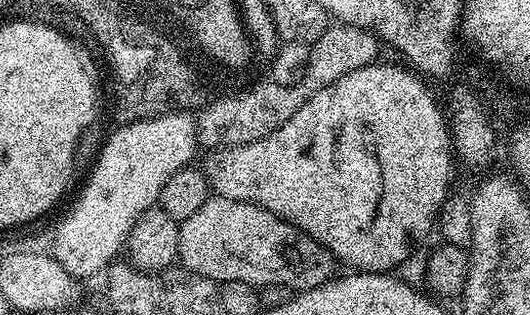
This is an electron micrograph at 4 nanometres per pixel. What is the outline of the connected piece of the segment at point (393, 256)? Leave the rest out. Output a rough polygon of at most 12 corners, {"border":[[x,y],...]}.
{"border":[[374,62],[210,189],[392,273],[455,165],[420,75]]}

